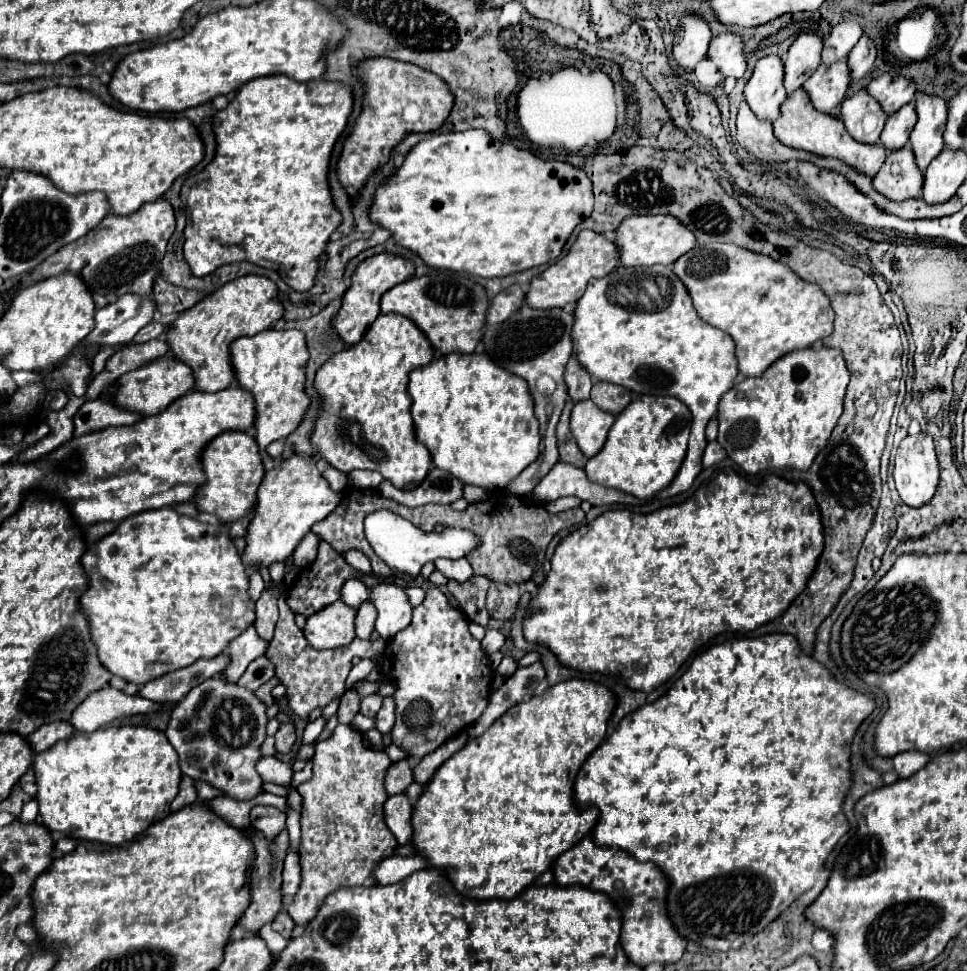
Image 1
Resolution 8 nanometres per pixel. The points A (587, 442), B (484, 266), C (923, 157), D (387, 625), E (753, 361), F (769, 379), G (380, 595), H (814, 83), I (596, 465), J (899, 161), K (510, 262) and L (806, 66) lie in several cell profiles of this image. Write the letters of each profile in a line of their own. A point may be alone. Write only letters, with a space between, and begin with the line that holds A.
A
B K
C
D G
E
F
H
I
J
L

